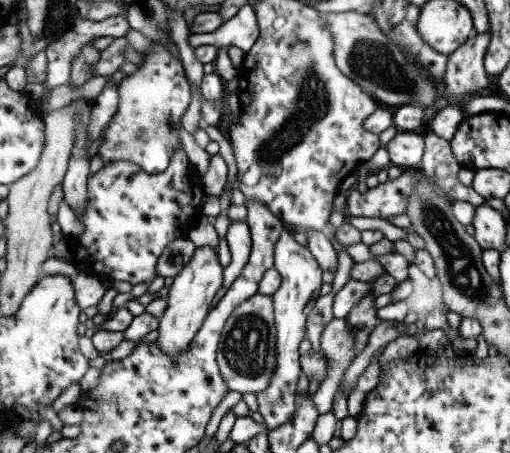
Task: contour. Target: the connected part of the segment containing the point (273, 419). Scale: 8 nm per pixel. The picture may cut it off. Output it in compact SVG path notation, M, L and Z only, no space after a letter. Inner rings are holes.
M283 230L273 248L273 269L280 275L279 288L271 295L273 305L274 324L276 329L276 368L271 373L268 386L259 393L255 393L258 405L257 411L264 419L262 425L269 431L279 427L290 418L294 410L294 395L297 376L301 370L299 358L302 348L306 345L305 322L307 314L313 309L320 297L322 269L313 259L310 251Z

